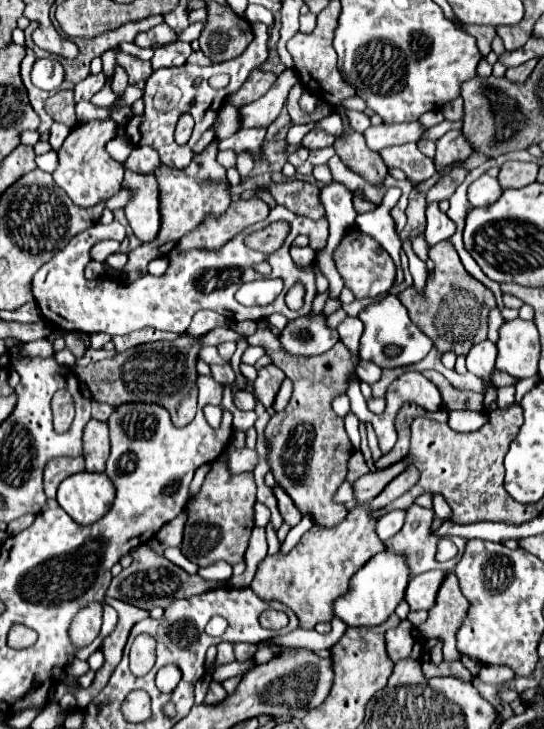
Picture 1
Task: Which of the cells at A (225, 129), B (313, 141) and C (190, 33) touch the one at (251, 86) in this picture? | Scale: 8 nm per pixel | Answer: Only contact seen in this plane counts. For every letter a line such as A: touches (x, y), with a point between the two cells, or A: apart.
A: touches (232, 104)
B: apart
C: apart

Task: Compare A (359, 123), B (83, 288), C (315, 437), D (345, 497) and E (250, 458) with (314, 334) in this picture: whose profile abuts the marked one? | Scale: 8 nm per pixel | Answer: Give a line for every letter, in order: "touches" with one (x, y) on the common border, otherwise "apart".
A: apart
B: touches (300, 316)
C: touches (304, 355)
D: apart
E: apart

